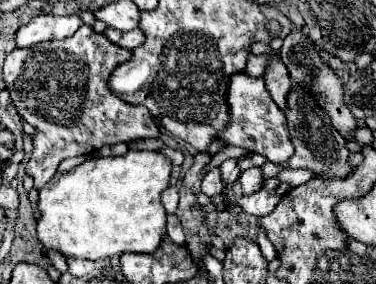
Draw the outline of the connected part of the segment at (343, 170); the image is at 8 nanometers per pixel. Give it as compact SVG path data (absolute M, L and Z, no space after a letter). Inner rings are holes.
M292 88L290 96L288 96L288 128L290 128L290 136L292 136L292 144L296 148L294 156L284 162L282 165L274 164L267 161L261 166L264 179L276 177L284 168L304 168L304 170L312 170L314 178L346 178L354 172L354 166L350 166L348 162L348 148L346 148L346 140L336 132L336 128L332 128L332 124L328 124L328 116L324 116L324 112L320 108L316 108L316 102L312 100L312 96L304 96L304 92L300 92L300 88Z

